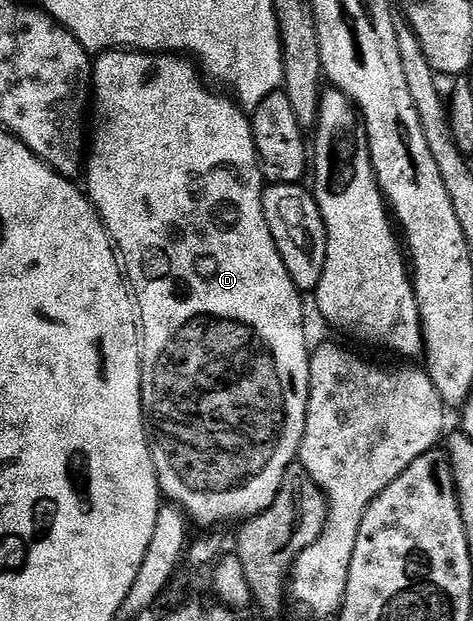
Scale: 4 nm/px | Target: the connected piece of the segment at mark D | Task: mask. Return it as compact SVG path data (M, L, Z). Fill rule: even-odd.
M111 50L97 53L93 65L93 132L88 159L84 164L84 188L91 204L98 209L98 215L105 222L106 229L110 231L110 239L116 245L124 265L124 275L140 309L142 406L152 441L150 453L154 455L158 489L169 503L180 505L195 525L203 524L206 527L203 529L222 526L218 524L226 524L229 520L245 522L272 506L282 485L287 483L286 471L298 460L308 418L312 355L311 345L306 345L306 320L302 317L303 293L299 292L284 266L284 258L280 256L264 214L264 177L254 141L254 126L251 117L231 97L230 101L228 97L217 96L212 89L206 88L207 81L197 63L185 55Z

